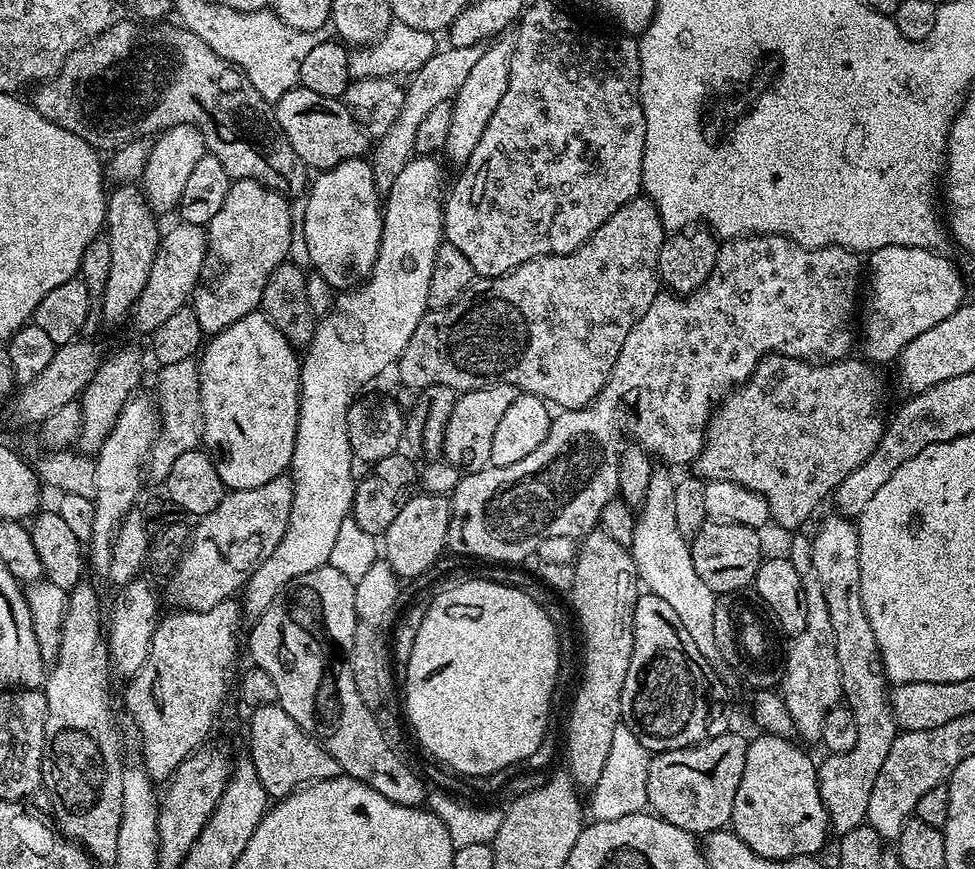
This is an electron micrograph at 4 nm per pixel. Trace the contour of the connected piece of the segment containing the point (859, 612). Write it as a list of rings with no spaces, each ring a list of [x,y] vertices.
[[[833,514],[821,522],[816,536],[811,537],[814,574],[818,574],[820,579],[820,589],[836,643],[838,670],[842,674],[842,700],[850,709],[854,726],[857,727],[854,747],[848,752],[825,755],[825,760],[819,761],[816,769],[820,797],[828,811],[831,831],[836,834],[854,830],[867,821],[874,778],[878,778],[878,770],[882,770],[882,762],[886,762],[886,754],[890,754],[890,746],[898,735],[896,720],[888,705],[890,684],[882,671],[880,651],[862,606],[856,529],[857,525],[849,517]]]

